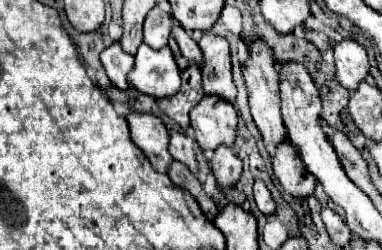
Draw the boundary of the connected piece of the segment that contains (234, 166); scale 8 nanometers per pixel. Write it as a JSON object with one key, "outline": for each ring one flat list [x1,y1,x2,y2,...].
{"outline":[[220,145,214,151,214,159,212,159,210,167,212,167,212,173,220,187,236,185,240,179,240,173,242,173,242,163,236,163,236,153,228,145]]}

